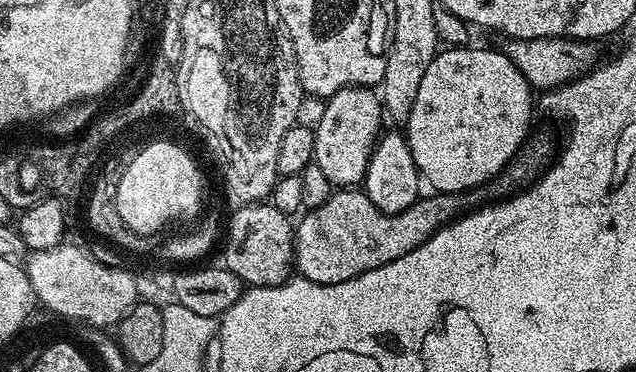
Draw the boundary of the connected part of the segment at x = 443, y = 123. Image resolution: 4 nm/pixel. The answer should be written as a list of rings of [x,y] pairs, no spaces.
[[[471,44],[443,48],[425,71],[413,112],[405,123],[405,137],[422,181],[441,194],[471,192],[494,174],[502,175],[528,141],[533,87],[502,49],[474,50]]]

